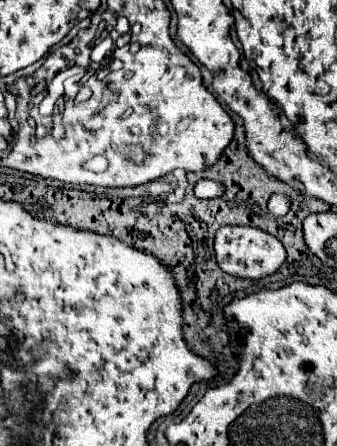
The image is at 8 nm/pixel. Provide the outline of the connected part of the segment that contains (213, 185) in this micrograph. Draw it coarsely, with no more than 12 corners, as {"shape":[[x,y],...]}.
{"shape":[[200,180],[194,188],[198,198],[216,198],[224,194],[224,184]]}

